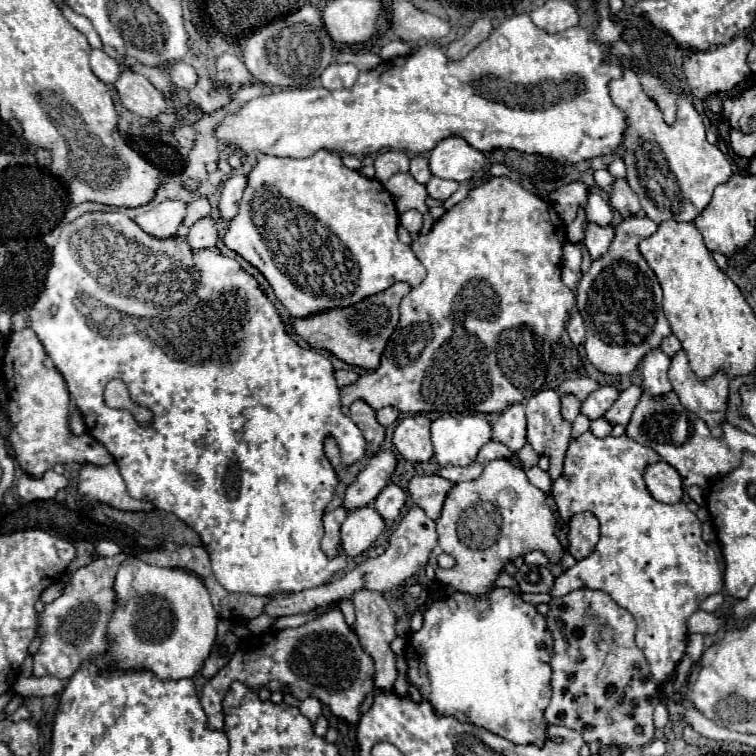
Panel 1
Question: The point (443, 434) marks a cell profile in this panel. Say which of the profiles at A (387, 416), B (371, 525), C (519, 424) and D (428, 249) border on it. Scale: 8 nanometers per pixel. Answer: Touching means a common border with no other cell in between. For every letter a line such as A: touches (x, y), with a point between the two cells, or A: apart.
A: apart
B: apart
C: touches (491, 430)
D: touches (467, 412)

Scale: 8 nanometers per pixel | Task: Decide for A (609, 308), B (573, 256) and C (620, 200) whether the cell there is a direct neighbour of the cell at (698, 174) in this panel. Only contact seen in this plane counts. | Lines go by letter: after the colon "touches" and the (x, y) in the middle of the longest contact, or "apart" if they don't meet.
A: touches (650, 218)
B: apart
C: touches (635, 194)

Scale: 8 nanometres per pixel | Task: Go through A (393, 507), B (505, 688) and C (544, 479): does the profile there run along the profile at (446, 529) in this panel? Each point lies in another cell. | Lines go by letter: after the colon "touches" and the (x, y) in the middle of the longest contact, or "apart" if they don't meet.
A: apart
B: touches (474, 594)
C: touches (534, 484)

